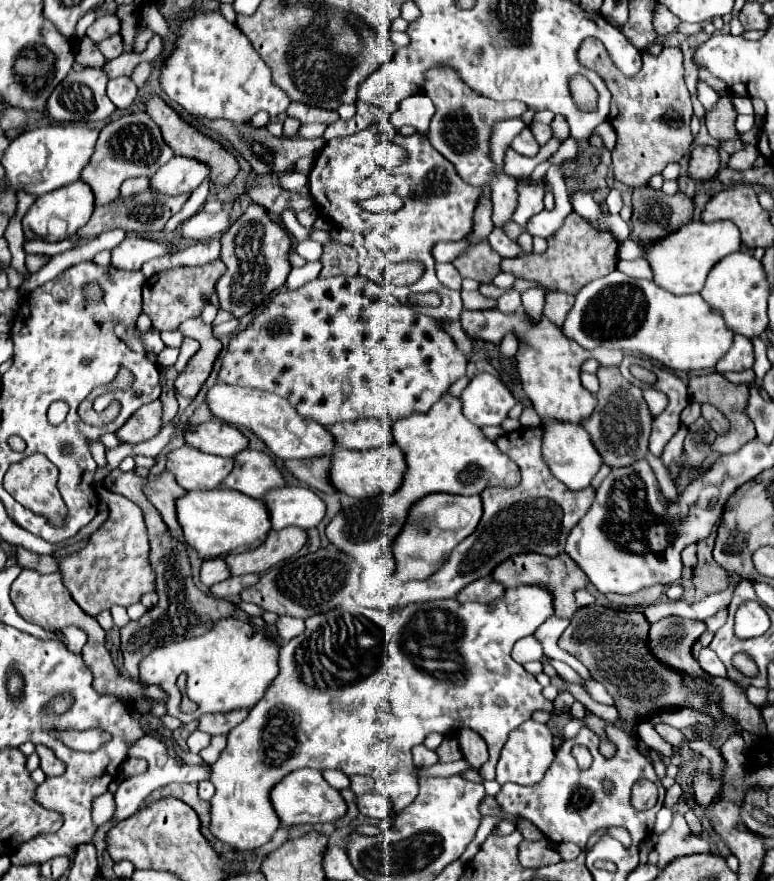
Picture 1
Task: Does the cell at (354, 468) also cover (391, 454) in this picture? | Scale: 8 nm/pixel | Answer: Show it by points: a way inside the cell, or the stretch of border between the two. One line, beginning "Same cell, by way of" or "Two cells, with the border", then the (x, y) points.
Same cell, by way of (356, 470), (371, 459)

